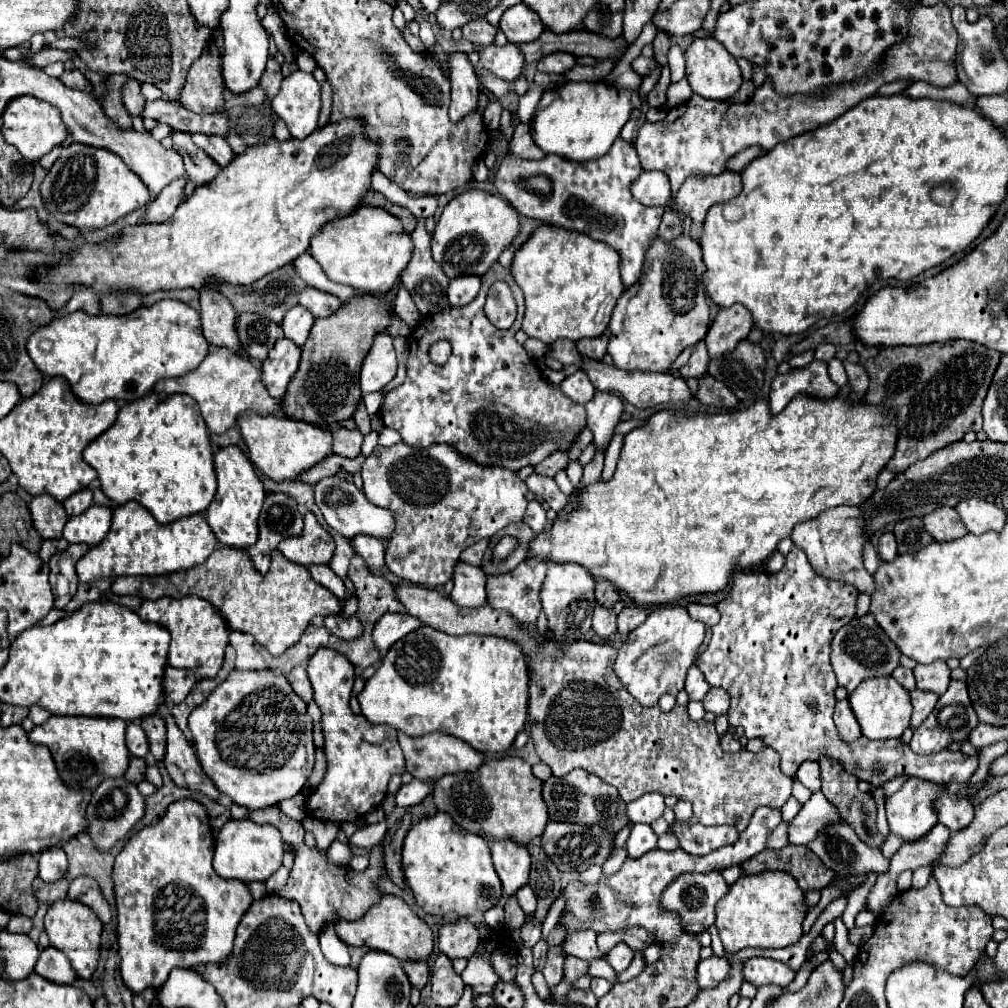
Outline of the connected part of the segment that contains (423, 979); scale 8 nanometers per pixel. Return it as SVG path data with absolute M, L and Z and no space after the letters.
M401 961L401 963L411 985L421 989L427 983L427 963L425 961Z

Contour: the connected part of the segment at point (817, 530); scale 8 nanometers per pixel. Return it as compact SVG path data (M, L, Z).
M863 505L835 507L811 521L795 525L791 539L807 553L807 559L811 561L811 565L815 565L815 571L819 571L821 577L855 585L859 593L871 595L875 589L875 577L863 567L863 547L871 541L871 535L867 535L865 531L865 515L867 509Z

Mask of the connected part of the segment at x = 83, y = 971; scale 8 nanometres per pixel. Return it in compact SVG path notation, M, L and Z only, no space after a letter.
M71 899L55 901L49 905L49 911L45 915L45 931L51 939L51 945L61 953L65 953L65 957L71 961L73 971L81 979L89 979L99 961L99 945L101 945L101 931L103 931L99 917L83 903Z

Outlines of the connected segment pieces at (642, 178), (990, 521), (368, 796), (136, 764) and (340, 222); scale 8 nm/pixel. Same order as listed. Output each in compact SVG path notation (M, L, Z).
M643 171L631 185L631 193L639 203L651 207L665 207L671 197L667 177L655 171Z
M979 497L961 501L955 511L959 513L967 531L973 535L981 535L989 529L1001 529L1005 525L1005 511Z
M319 647L317 653L309 659L307 663L307 675L315 691L315 703L319 705L323 713L323 753L327 757L327 771L319 787L309 795L307 799L307 813L315 819L323 821L335 821L335 823L345 823L345 821L355 821L363 815L367 815L373 807L381 805L387 793L389 779L393 775L403 775L405 773L405 759L401 753L401 747L397 745L397 731L391 725L371 725L365 717L359 717L351 711L349 707L349 695L353 689L355 681L355 669L343 657L341 653L335 653L335 649L329 647Z
M131 757L129 759L129 767L127 767L127 773L125 773L125 777L127 777L127 781L131 781L131 783L139 783L139 781L143 781L145 779L145 761L143 759L139 759L139 757Z
M361 205L351 215L327 223L311 239L311 255L331 281L349 285L363 295L379 297L395 285L395 279L411 261L413 243L397 217L385 209Z

